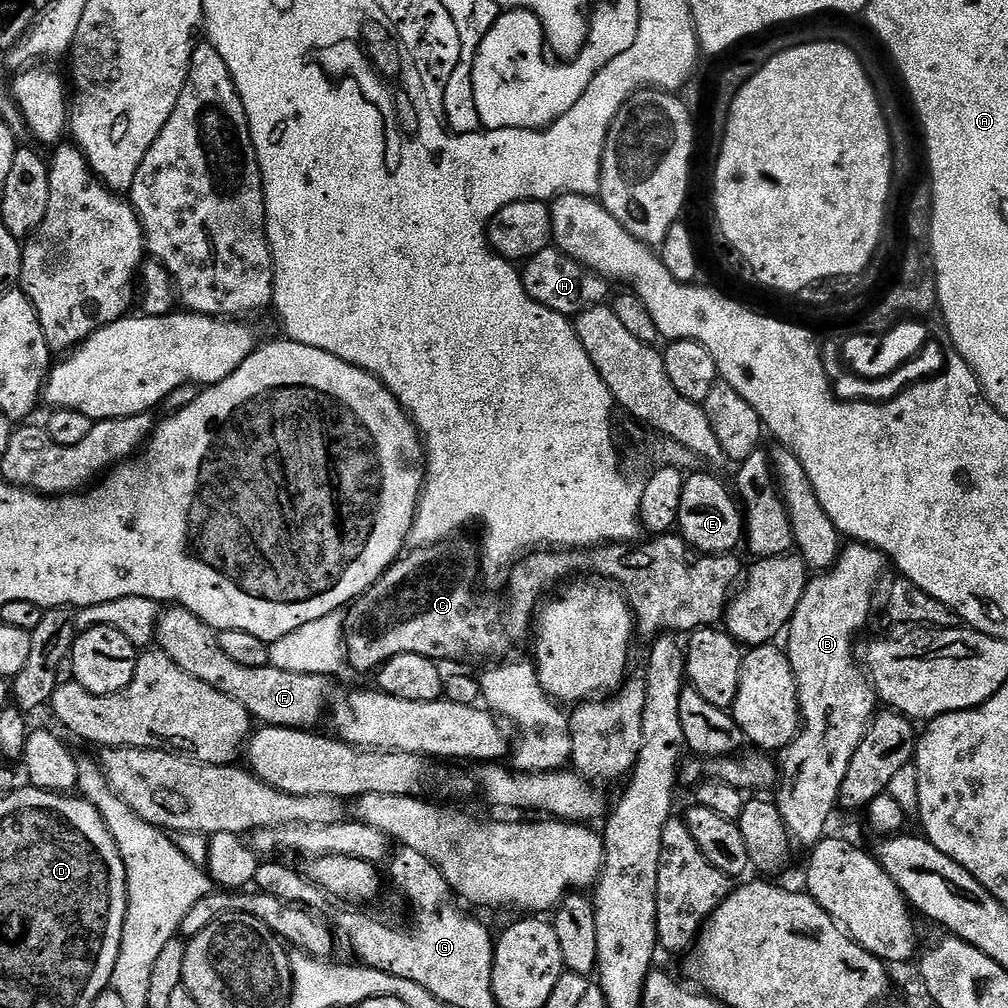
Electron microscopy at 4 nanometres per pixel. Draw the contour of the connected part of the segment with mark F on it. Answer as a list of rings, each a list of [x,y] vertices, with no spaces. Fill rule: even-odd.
[[[179,606],[165,607],[157,615],[155,625],[154,644],[159,651],[165,652],[173,662],[182,666],[186,674],[194,674],[198,682],[206,682],[206,686],[214,686],[214,690],[226,694],[226,698],[234,698],[234,702],[238,702],[238,706],[242,706],[253,721],[261,725],[308,730],[324,708],[329,683],[325,677],[294,674],[290,670],[278,670],[271,666],[238,666],[238,662],[222,654],[222,646],[218,646],[212,627],[190,610]]]

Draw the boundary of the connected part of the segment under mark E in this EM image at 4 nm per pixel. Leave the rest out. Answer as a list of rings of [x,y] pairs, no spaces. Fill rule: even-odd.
[[[696,472],[689,475],[682,486],[682,507],[678,510],[678,532],[684,537],[684,541],[695,548],[697,552],[702,552],[710,556],[722,556],[735,553],[736,547],[741,547],[742,537],[745,535],[744,518],[742,509],[734,499],[733,493],[716,476],[711,476],[708,472]]]

